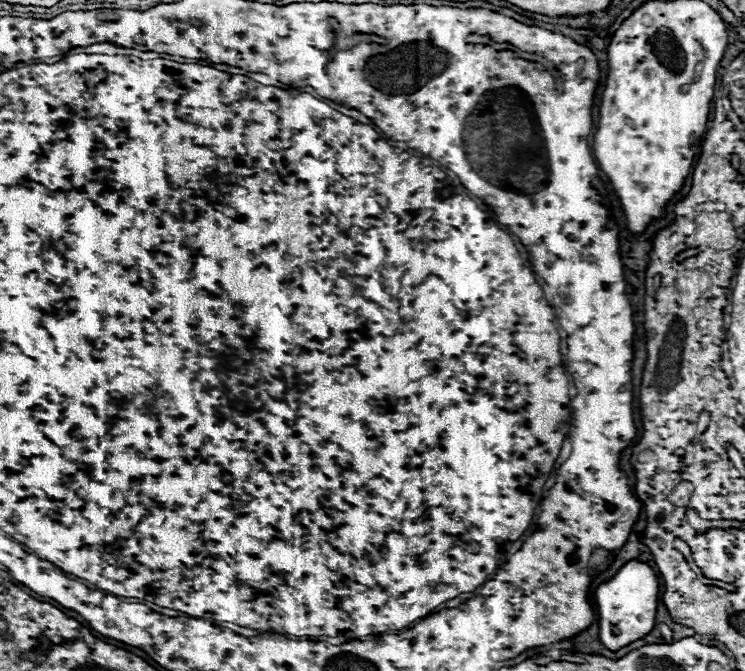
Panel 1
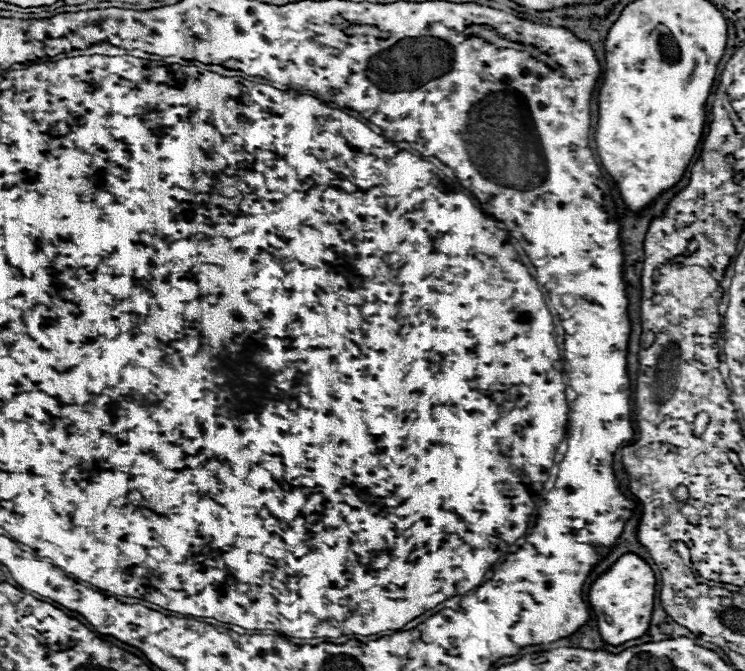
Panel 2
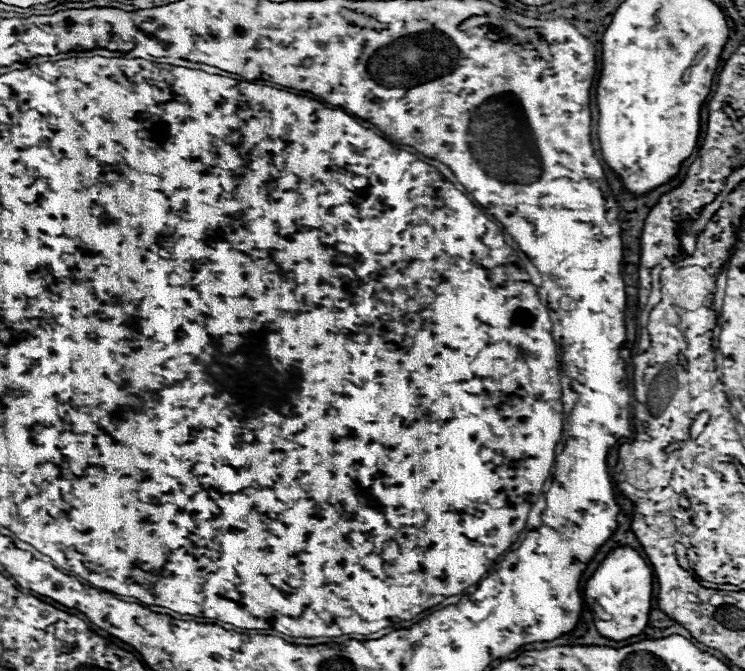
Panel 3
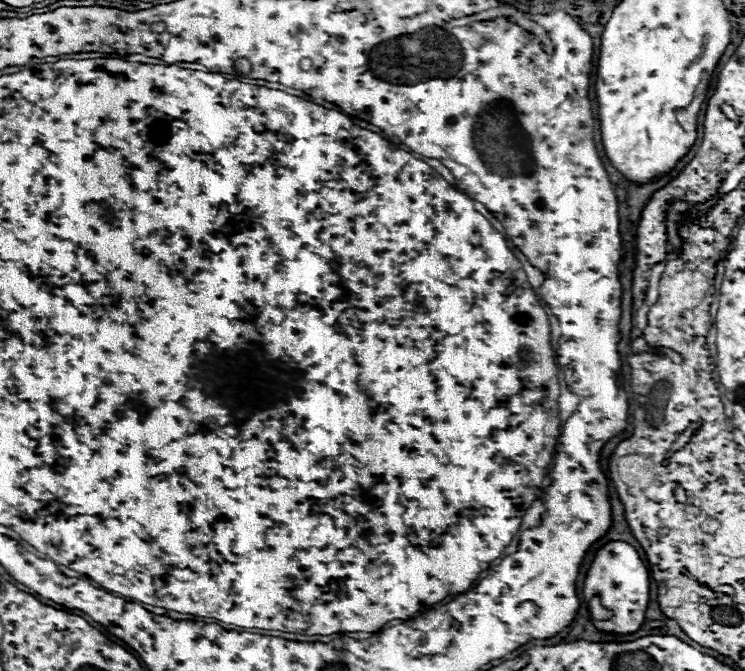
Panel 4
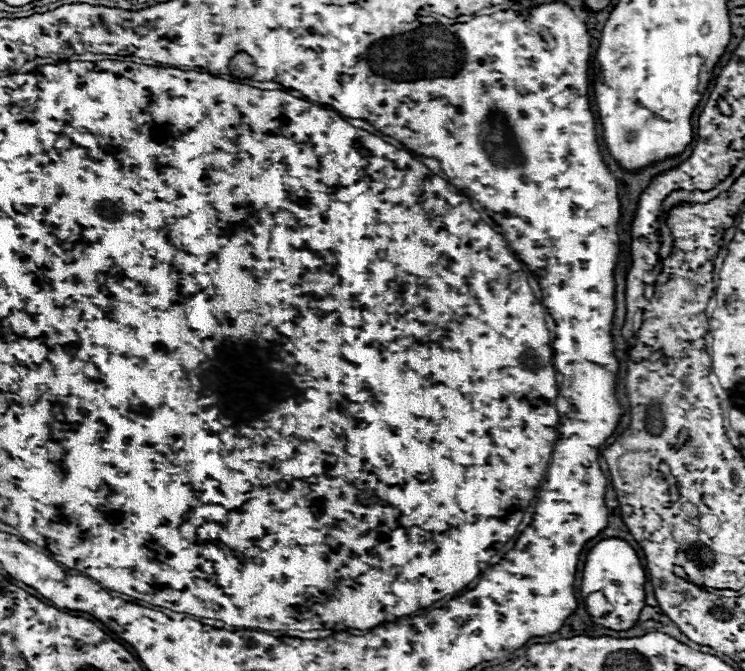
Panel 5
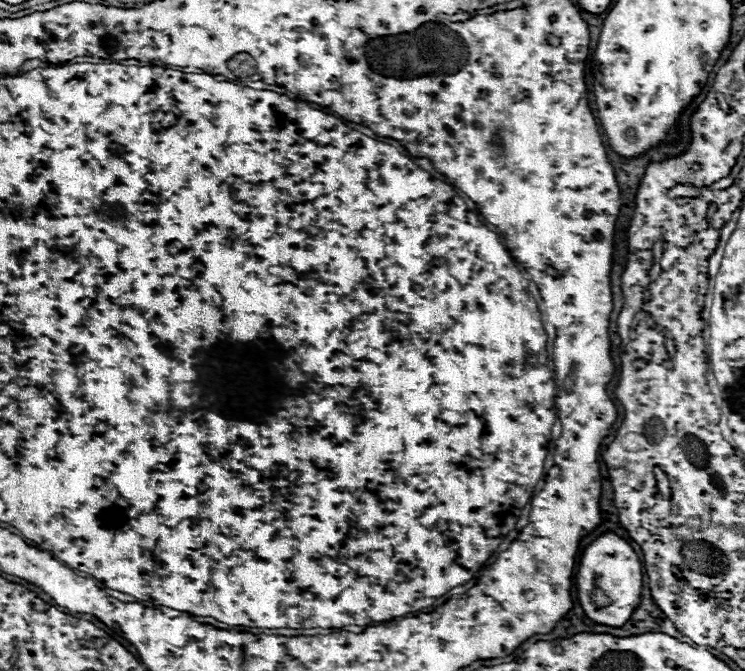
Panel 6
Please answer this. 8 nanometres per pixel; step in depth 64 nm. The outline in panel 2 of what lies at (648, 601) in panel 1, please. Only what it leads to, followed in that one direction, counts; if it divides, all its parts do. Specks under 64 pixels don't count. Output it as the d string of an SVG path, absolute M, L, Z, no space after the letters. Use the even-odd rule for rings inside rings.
M624 554L616 560L616 564L604 572L590 588L590 604L600 616L608 616L610 622L598 622L600 636L610 646L620 646L628 640L640 638L648 632L654 610L654 594L656 594L656 576L652 568L634 554Z

